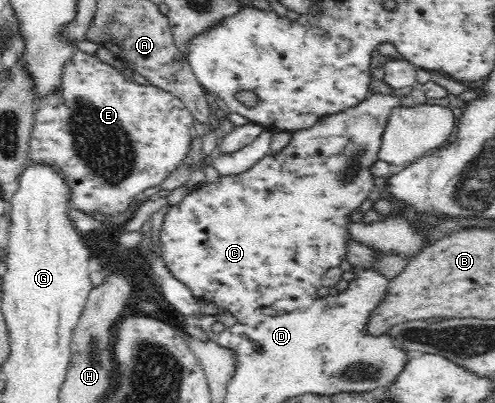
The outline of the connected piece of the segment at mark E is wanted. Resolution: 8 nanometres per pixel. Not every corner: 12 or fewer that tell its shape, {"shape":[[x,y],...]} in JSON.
{"shape":[[74,47],[25,162],[114,216],[186,158],[170,92]]}

